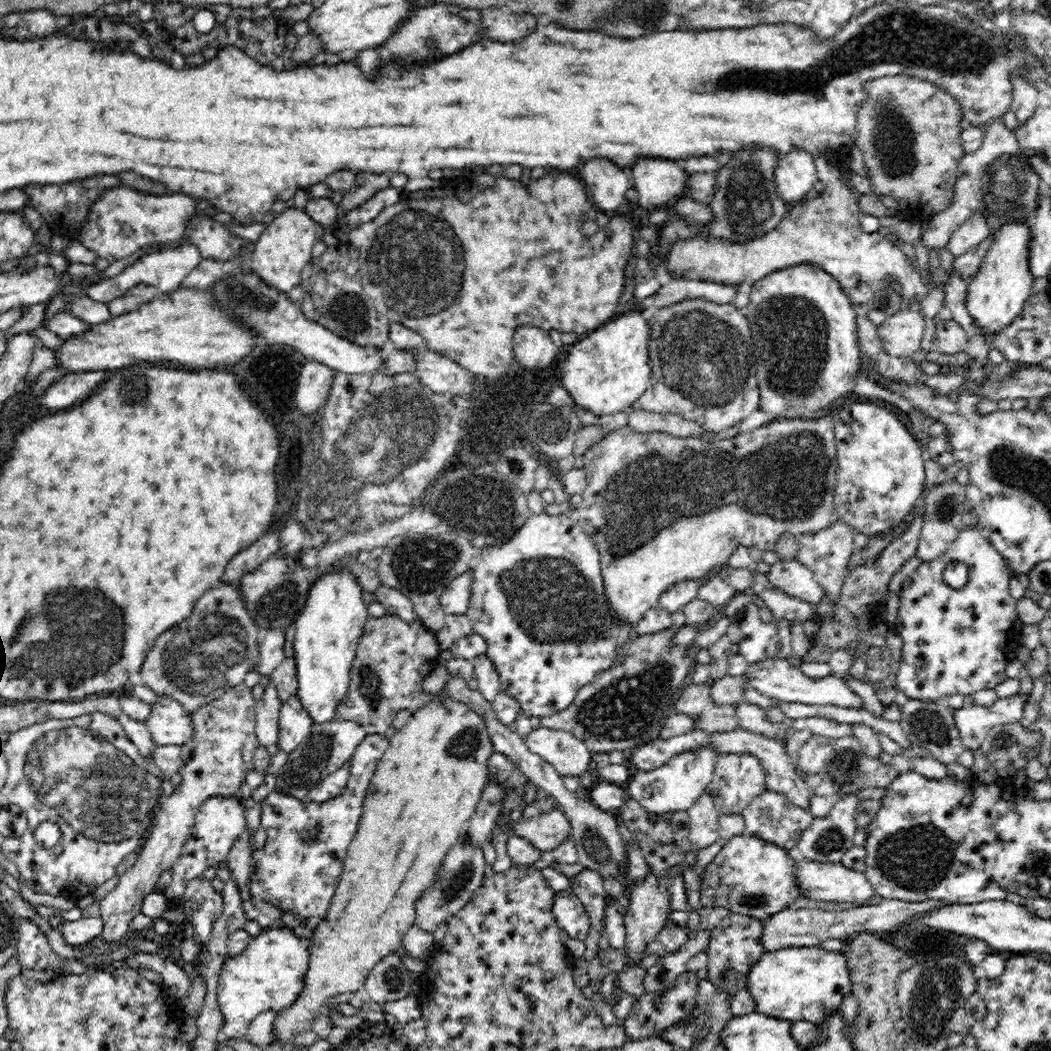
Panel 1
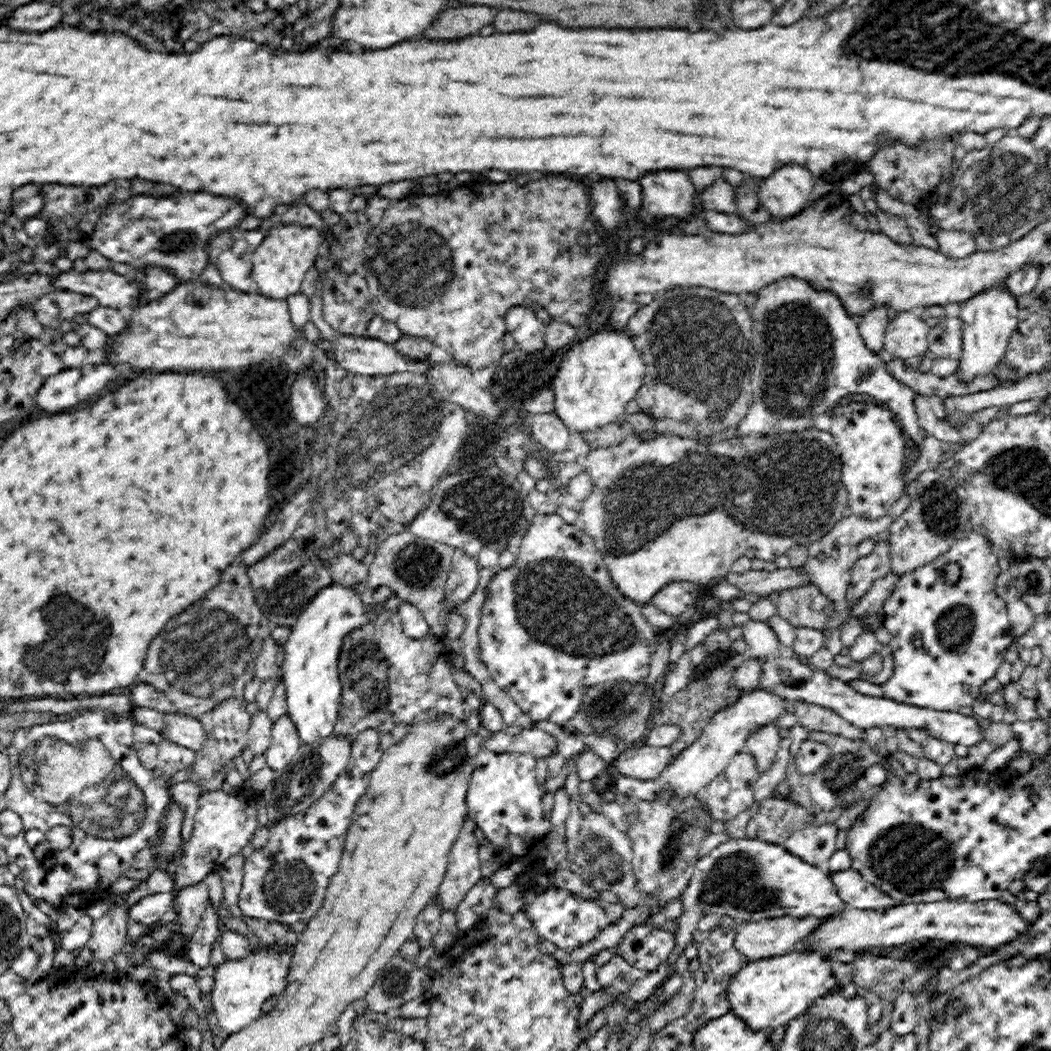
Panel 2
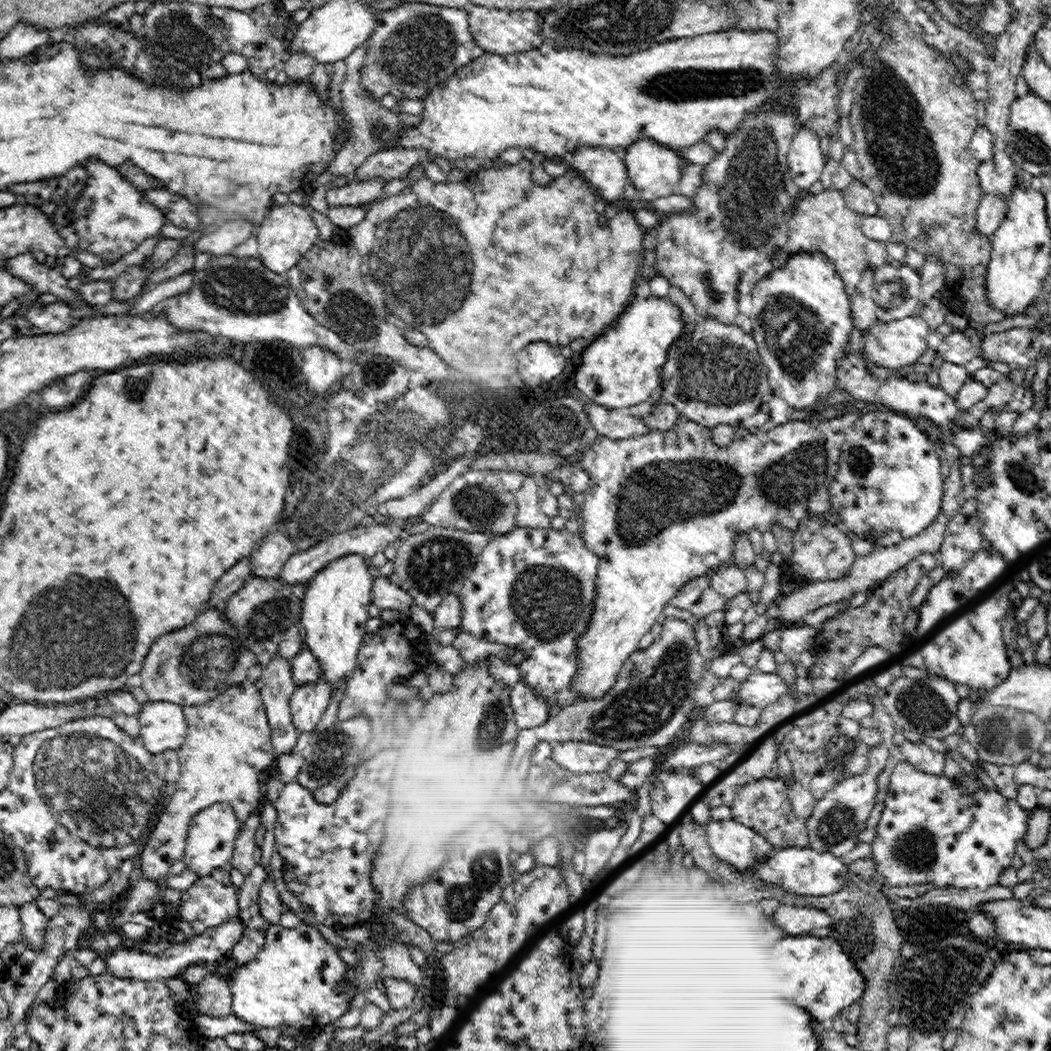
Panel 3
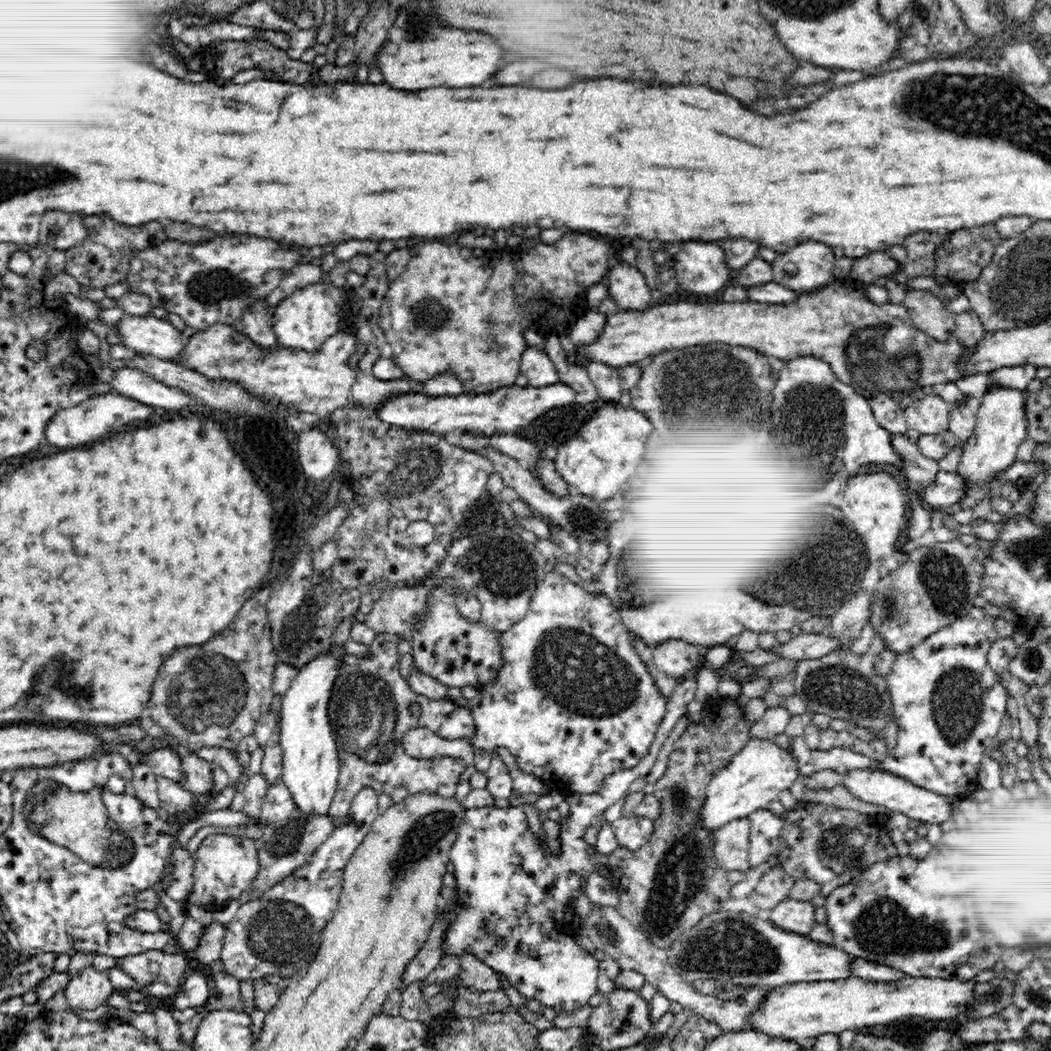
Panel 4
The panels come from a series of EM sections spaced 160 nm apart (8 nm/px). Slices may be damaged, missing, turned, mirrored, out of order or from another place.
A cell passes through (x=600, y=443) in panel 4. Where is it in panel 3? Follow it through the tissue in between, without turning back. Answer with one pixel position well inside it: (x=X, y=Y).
(x=621, y=369)

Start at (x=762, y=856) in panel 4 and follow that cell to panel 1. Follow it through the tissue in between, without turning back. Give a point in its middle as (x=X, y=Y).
(x=751, y=717)

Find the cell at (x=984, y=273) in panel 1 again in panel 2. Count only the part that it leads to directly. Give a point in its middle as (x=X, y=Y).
(x=988, y=321)

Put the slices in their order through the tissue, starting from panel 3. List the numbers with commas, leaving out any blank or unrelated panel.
3, 1, 2, 4

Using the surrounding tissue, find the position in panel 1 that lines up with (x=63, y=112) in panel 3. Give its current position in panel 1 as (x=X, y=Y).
(x=62, y=111)

